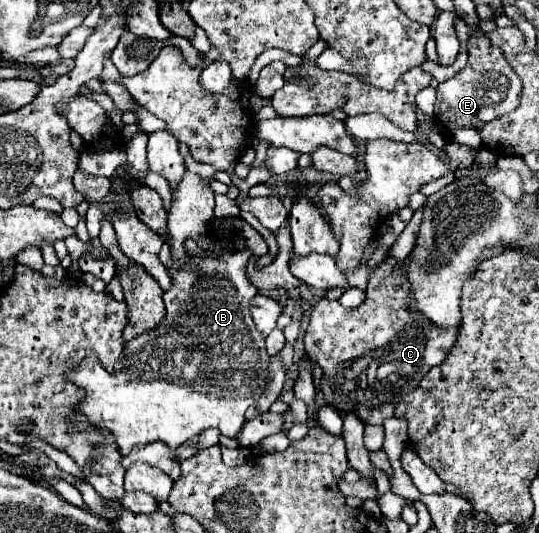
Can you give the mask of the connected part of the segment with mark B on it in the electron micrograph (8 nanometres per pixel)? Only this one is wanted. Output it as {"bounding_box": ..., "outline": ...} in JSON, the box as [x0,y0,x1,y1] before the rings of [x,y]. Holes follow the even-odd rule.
{"bounding_box":[67,173,267,457],"outline":[[[185,173],[181,185],[173,191],[173,205],[169,213],[169,245],[171,245],[171,265],[167,265],[171,275],[171,287],[163,293],[165,317],[157,325],[131,341],[125,343],[119,367],[115,373],[107,373],[97,355],[87,355],[75,369],[67,373],[67,379],[85,391],[85,397],[77,403],[77,415],[87,417],[99,431],[109,431],[119,447],[119,453],[125,457],[135,447],[165,441],[171,449],[181,447],[193,435],[199,435],[203,429],[219,429],[225,437],[235,437],[245,421],[247,405],[261,395],[267,381],[267,351],[265,337],[257,333],[251,311],[247,303],[259,293],[255,285],[243,275],[243,267],[251,257],[249,251],[227,253],[219,245],[213,245],[209,239],[209,223],[213,219],[213,189],[209,181],[203,181],[195,173]],[[185,239],[193,239],[203,251],[211,255],[191,255],[185,249]],[[199,259],[197,271],[187,271],[189,263]]]}

